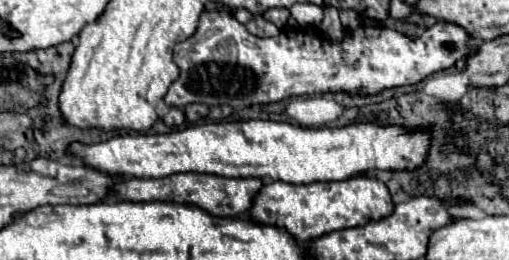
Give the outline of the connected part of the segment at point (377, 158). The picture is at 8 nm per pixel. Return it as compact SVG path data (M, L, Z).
M236 121L236 123L204 123L172 131L164 135L120 135L98 145L72 143L70 153L80 157L90 167L102 173L122 177L168 177L174 173L208 173L220 177L258 177L264 181L286 181L294 185L314 181L346 181L350 177L366 175L368 171L414 171L420 169L430 153L432 131L430 129L408 129L402 125L376 125L376 123L352 123L346 127L322 127L310 129L292 123L276 121Z

